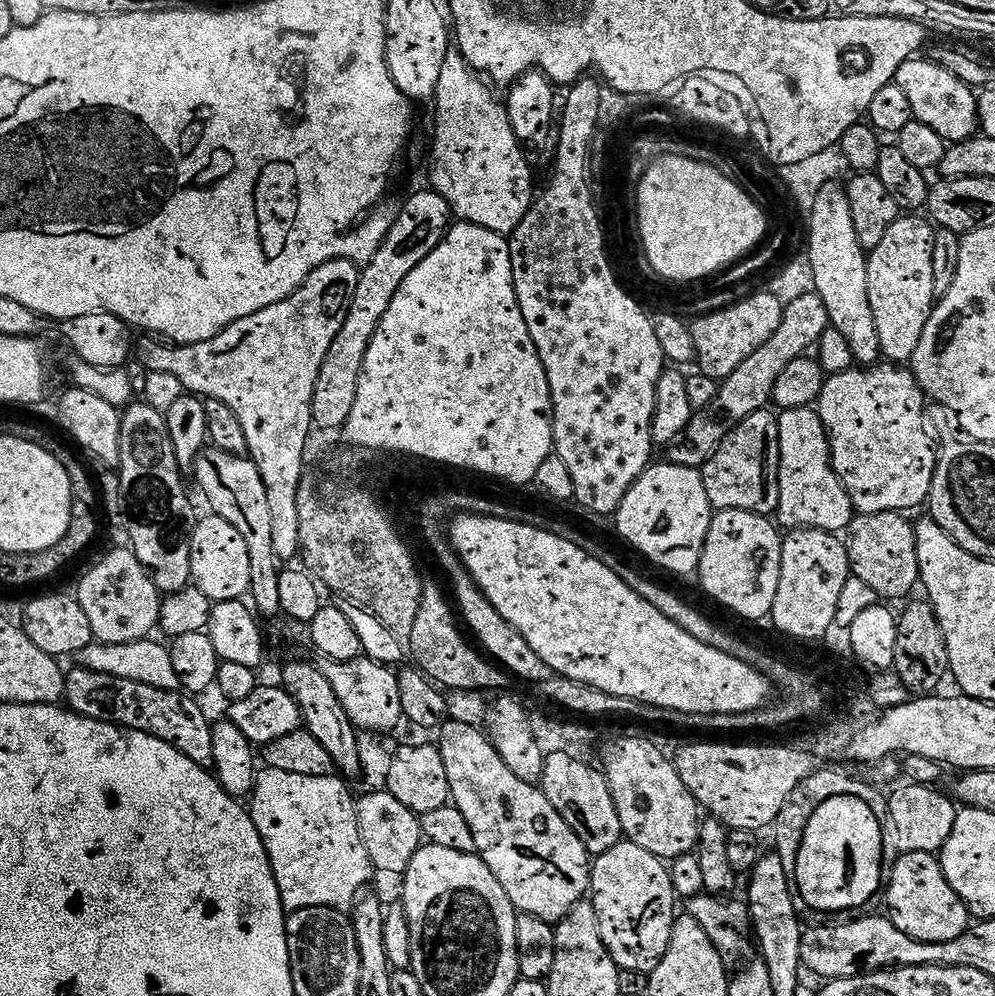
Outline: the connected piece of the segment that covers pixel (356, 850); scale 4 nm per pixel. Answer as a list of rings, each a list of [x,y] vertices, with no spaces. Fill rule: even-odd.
[[[265,767],[257,775],[256,787],[250,797],[252,820],[264,839],[280,887],[280,897],[284,899],[284,907],[289,913],[306,910],[310,906],[347,909],[357,903],[356,895],[374,876],[372,858],[360,829],[357,797],[352,797],[352,788],[337,776],[308,777],[270,767]]]

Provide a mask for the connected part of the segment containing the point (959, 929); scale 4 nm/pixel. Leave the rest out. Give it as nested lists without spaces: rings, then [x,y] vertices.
[[[906,852],[892,868],[892,885],[888,888],[890,919],[898,930],[922,943],[946,943],[969,931],[969,905],[952,888],[944,866],[930,852]]]

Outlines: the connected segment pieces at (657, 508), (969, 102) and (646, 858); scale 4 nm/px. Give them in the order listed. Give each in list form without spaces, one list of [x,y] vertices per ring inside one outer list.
[[[665,462],[653,463],[636,481],[615,513],[616,528],[660,568],[676,576],[688,576],[700,566],[700,556],[712,528],[714,500],[705,477],[695,468]]]
[[[920,59],[905,62],[898,77],[899,86],[912,100],[919,123],[931,126],[945,142],[963,142],[975,137],[978,132],[978,96],[972,85],[931,59]]]
[[[622,842],[610,850],[599,853],[594,860],[594,903],[596,913],[600,915],[602,938],[608,947],[608,953],[625,973],[651,974],[656,971],[660,959],[668,953],[672,935],[676,929],[678,895],[669,865],[659,860],[650,850],[631,842]]]

